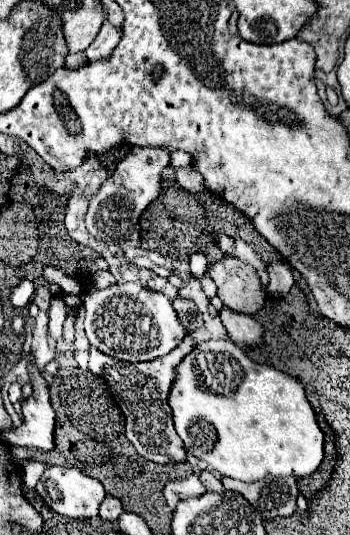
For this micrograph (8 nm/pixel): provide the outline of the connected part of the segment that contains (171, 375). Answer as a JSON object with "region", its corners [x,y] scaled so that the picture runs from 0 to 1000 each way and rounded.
{"region":[[[531,628],[520,643],[491,654],[480,665],[463,665],[457,673],[400,677],[400,680],[354,680],[349,673],[326,673],[303,662],[286,662],[286,654],[257,654],[251,688],[269,703],[297,703],[297,718],[320,725],[320,740],[331,740],[331,755],[354,763],[354,793],[366,796],[366,822],[389,834],[389,845],[400,852],[491,852],[480,864],[531,860],[534,843],[526,837],[514,815],[497,804],[491,789],[491,766],[480,759],[480,736],[503,710],[503,684],[520,677],[520,669],[549,658],[560,639]]]}

